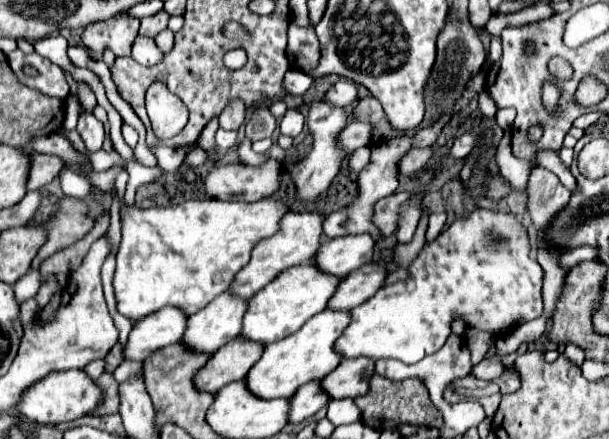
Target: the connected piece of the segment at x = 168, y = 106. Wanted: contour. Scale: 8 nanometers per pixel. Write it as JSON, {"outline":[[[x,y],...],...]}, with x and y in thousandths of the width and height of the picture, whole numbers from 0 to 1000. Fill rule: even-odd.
{"outline":[[[266,187],[248,191],[238,223],[238,241],[248,269],[251,301],[261,319],[284,314],[300,296],[307,278],[307,241],[300,241],[300,232],[287,214],[281,214]]]}

